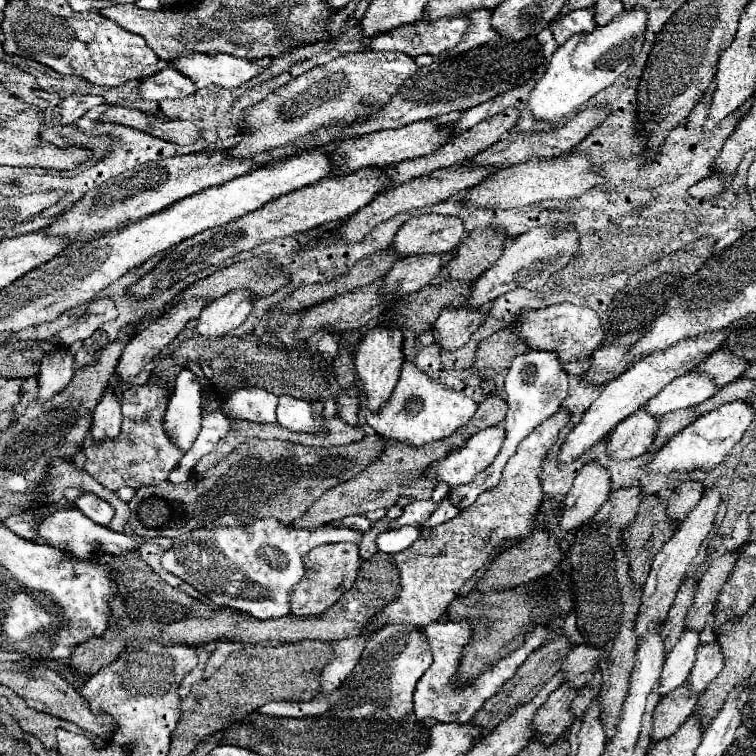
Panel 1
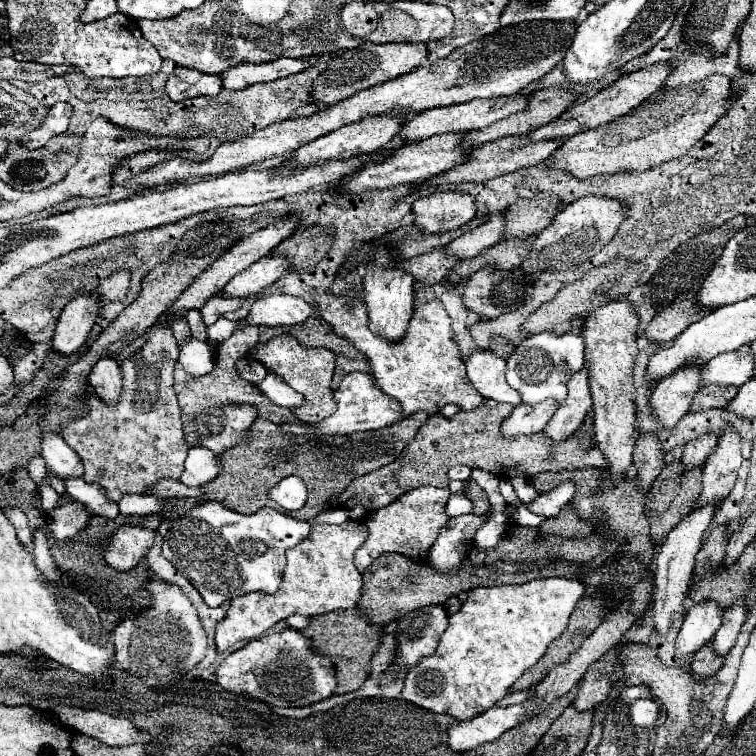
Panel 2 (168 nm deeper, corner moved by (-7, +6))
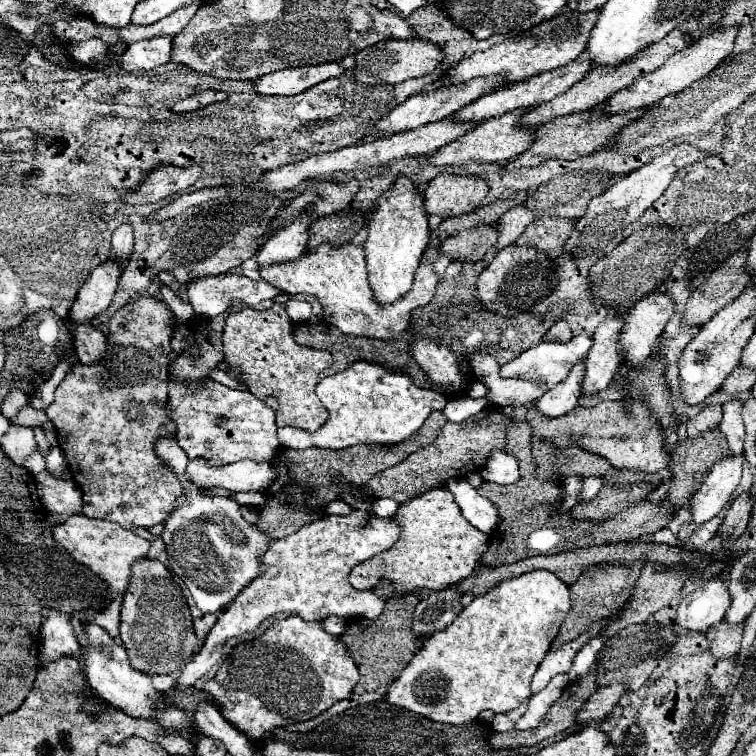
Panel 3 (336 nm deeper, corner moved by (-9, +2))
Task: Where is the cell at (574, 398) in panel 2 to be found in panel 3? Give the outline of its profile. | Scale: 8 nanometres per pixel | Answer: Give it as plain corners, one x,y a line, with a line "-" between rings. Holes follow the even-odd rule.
610,313
604,323
598,325
592,339
594,345
586,357
586,371
580,385
580,393
586,397
592,397
600,391
604,391
612,377
616,375
622,359
616,353
618,345
618,333
622,325
622,313

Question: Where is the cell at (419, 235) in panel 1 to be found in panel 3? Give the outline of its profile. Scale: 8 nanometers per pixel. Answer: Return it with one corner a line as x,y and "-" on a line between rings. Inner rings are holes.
440,175
426,185
424,211
426,215
438,215
442,219
460,217
480,207
486,193
488,185
484,179

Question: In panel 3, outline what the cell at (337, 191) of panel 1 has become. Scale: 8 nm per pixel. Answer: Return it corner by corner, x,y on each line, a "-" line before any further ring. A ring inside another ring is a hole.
526,109
516,111
516,113
506,113
504,117
494,117
488,121
482,121
480,125
476,125
474,129
470,129
466,135
458,137
456,141
450,141
448,145
440,147
436,153
432,153
432,157
428,157
428,161
432,165
440,165
440,167
448,167
448,165
464,165
470,161
476,163
504,163
512,157
516,157
520,151
524,153
524,149
528,149
528,137
532,137
532,129
520,129
518,121
520,117
526,113

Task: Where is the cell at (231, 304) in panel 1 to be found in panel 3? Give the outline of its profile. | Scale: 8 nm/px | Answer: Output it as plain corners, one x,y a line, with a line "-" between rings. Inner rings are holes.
298,217
296,221
286,225
282,231
278,231
274,237
270,237
262,245
256,257
256,269
300,259
308,241
308,225
310,225
308,217

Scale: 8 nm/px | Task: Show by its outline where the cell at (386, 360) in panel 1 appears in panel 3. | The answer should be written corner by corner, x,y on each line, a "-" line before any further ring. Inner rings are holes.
398,177
396,185
382,195
376,211
368,221
368,239
364,243
368,281
378,305
390,305
404,297
414,283
414,273
420,265
422,253
430,241
428,217
418,187
408,177

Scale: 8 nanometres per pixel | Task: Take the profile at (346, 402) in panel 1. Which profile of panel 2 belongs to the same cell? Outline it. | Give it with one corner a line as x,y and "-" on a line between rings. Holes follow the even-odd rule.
354,371
340,381
340,387
334,391
334,401
338,405
336,413
322,419
320,423
314,423
314,425
290,423
290,425
280,425
280,431
284,435
352,435
358,431
384,429
402,419
402,409
398,407
398,403
386,397
386,393
380,393
372,377
362,371

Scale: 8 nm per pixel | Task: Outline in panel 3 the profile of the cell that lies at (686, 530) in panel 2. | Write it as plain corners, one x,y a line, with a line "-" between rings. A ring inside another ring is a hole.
724,457
716,463
712,473
704,479
702,487
696,491
696,495
690,501
692,519
686,521
676,535
680,543
686,543
706,521
716,517
730,501
732,493
740,483
742,475
742,463
744,457

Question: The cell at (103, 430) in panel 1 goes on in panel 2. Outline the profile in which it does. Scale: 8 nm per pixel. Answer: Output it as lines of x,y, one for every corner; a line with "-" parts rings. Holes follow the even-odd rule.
100,357
88,375
90,385
98,393
100,399
108,403
118,403
122,391
122,375
118,363
112,357

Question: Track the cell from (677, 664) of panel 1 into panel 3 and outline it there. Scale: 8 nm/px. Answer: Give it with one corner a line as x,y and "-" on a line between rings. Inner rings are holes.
708,579
698,591
680,601
676,621
686,631
706,633
712,625
720,623
730,607
728,583
724,579

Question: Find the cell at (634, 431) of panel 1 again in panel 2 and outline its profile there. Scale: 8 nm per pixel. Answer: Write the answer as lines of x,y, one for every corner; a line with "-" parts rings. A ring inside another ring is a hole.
694,365
694,369
678,369
674,377
656,383
652,391
652,409
662,427
672,429
690,411
692,397
698,393
700,371
702,365

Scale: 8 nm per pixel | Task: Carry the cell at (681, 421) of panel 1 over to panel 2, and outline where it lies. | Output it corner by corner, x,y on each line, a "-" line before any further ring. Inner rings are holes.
708,385
706,389
700,389
694,395
690,411
702,411
702,409
710,409
710,407
726,407
728,401
736,397
736,393
738,393
738,387

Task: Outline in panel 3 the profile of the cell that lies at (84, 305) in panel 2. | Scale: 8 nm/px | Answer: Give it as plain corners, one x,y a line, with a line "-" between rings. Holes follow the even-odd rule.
108,259
104,265
96,267
88,281
78,289
68,317
74,325
92,325
114,299
114,291
120,279
120,265
114,259

